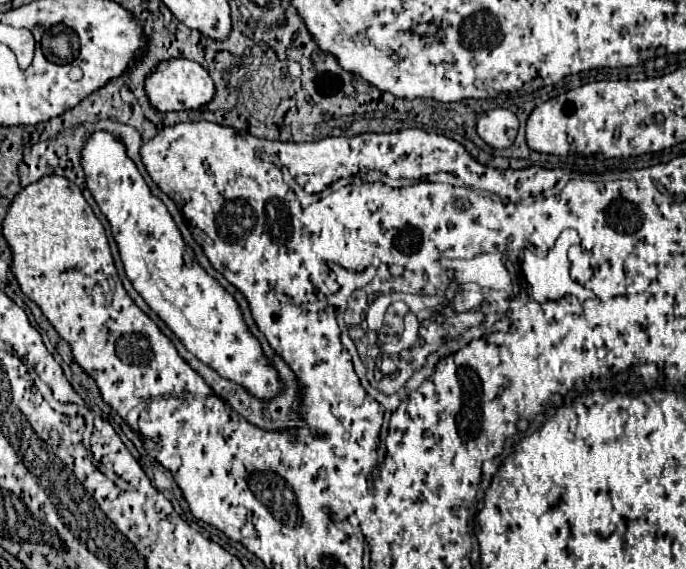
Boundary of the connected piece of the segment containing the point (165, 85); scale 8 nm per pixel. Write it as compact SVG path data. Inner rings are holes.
M173 57L167 61L157 63L157 67L145 77L145 95L149 103L157 111L183 111L183 109L197 109L213 99L215 85L209 73L195 61Z

